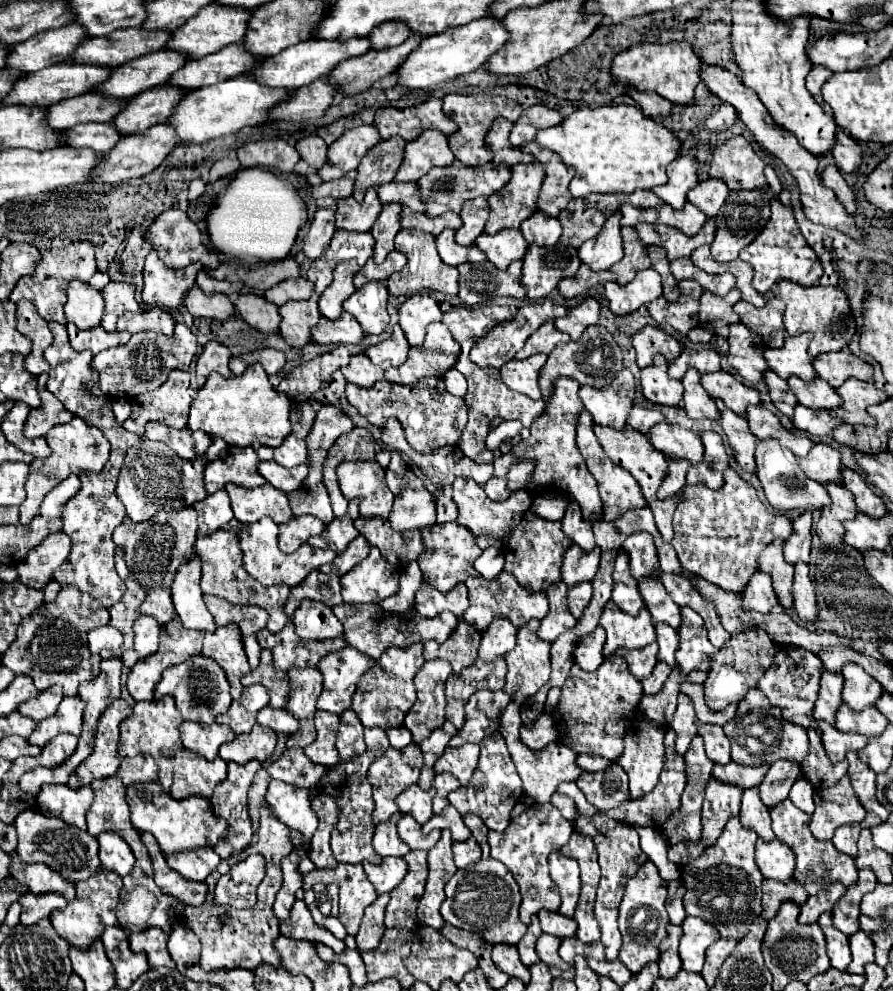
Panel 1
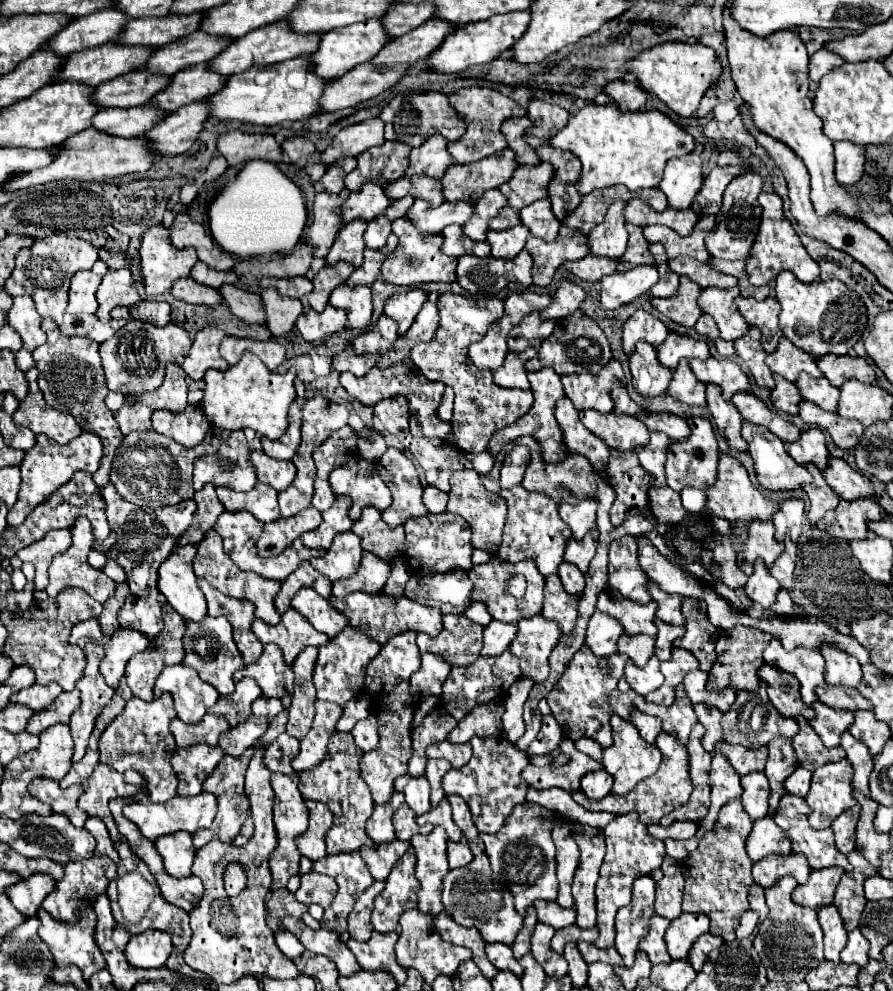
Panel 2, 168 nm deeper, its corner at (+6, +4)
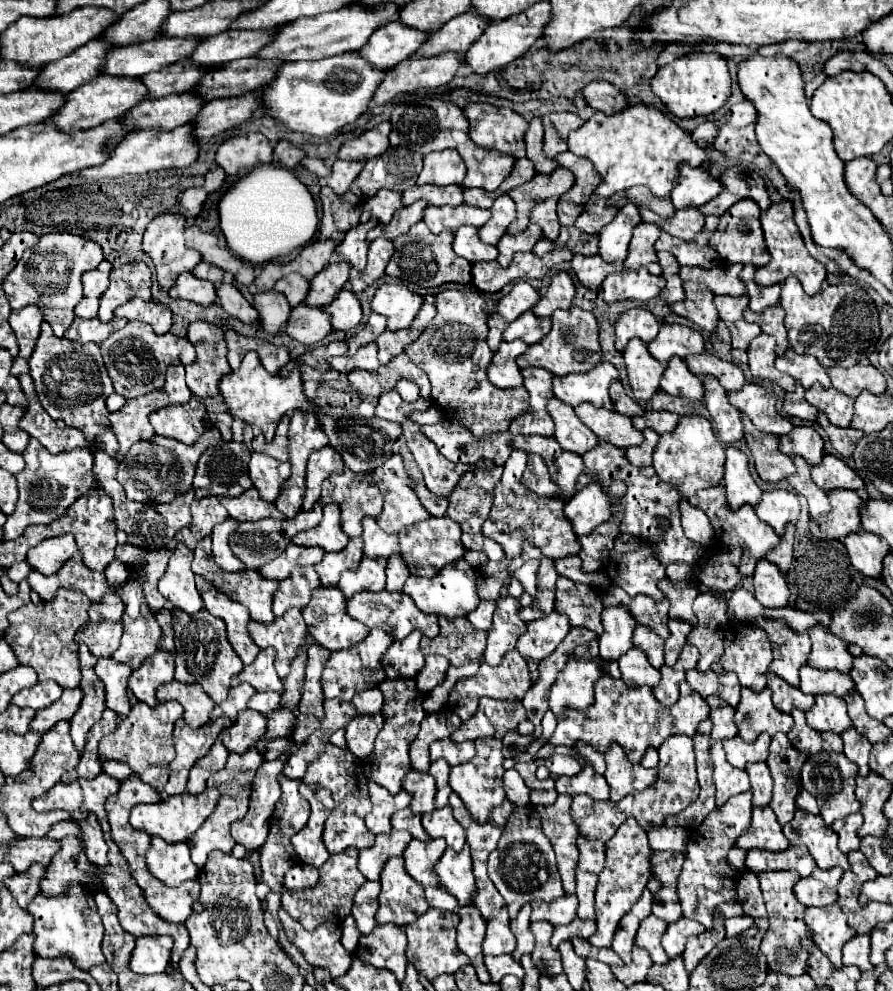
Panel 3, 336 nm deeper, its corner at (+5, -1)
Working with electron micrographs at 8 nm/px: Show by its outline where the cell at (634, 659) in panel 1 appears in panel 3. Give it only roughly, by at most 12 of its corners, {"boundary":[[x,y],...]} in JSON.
{"boundary":[[637,625],[633,645],[641,647],[649,663],[659,669],[663,639],[647,625]]}

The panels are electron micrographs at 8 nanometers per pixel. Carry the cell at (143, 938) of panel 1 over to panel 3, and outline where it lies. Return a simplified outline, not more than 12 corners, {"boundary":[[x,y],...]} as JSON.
{"boundary":[[139,937],[131,971],[163,973],[171,937]]}

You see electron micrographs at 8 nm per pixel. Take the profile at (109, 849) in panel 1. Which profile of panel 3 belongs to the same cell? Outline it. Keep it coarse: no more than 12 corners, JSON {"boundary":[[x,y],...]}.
{"boundary":[[97,817],[79,825],[85,855],[97,867],[107,865],[107,843]]}

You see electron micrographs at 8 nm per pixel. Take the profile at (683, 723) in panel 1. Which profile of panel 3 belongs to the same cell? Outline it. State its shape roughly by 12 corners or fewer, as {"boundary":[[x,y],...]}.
{"boundary":[[603,675],[595,703],[557,717],[551,745],[617,741],[631,763],[709,717],[687,681],[675,707]]}

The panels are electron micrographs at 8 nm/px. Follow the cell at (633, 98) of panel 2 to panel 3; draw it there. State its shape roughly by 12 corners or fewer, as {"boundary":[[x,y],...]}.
{"boundary":[[607,81],[581,89],[589,107],[615,115],[629,105]]}

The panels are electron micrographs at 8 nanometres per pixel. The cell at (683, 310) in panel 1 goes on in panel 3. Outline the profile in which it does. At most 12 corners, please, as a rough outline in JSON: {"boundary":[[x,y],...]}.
{"boundary":[[685,283],[671,311],[713,333],[719,315],[709,287]]}

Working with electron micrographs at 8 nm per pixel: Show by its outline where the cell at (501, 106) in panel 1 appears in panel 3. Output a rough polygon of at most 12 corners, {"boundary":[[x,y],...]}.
{"boundary":[[495,105],[465,109],[469,137],[525,157],[527,121]]}

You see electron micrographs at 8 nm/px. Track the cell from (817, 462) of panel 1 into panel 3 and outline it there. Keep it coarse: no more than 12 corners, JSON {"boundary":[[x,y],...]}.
{"boundary":[[793,427],[779,451],[821,463],[823,439],[813,427]]}

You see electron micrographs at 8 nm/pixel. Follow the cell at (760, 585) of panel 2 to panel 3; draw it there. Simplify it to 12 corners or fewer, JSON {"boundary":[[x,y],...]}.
{"boundary":[[761,559],[755,569],[755,599],[785,607],[791,591],[777,565]]}

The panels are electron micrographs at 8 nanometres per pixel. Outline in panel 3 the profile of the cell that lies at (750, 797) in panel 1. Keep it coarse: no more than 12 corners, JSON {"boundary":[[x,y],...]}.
{"boundary":[[767,763],[747,765],[753,805],[771,801],[773,779]]}

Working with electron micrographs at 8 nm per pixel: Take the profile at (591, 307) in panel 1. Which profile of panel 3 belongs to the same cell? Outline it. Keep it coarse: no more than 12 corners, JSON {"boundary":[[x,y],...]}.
{"boundary":[[559,271],[531,311],[551,317],[555,309],[569,309],[575,285]]}

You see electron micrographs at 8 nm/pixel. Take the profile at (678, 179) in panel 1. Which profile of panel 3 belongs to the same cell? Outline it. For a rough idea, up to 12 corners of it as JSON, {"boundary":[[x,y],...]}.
{"boundary":[[683,165],[675,209],[701,207],[723,185],[703,167]]}

